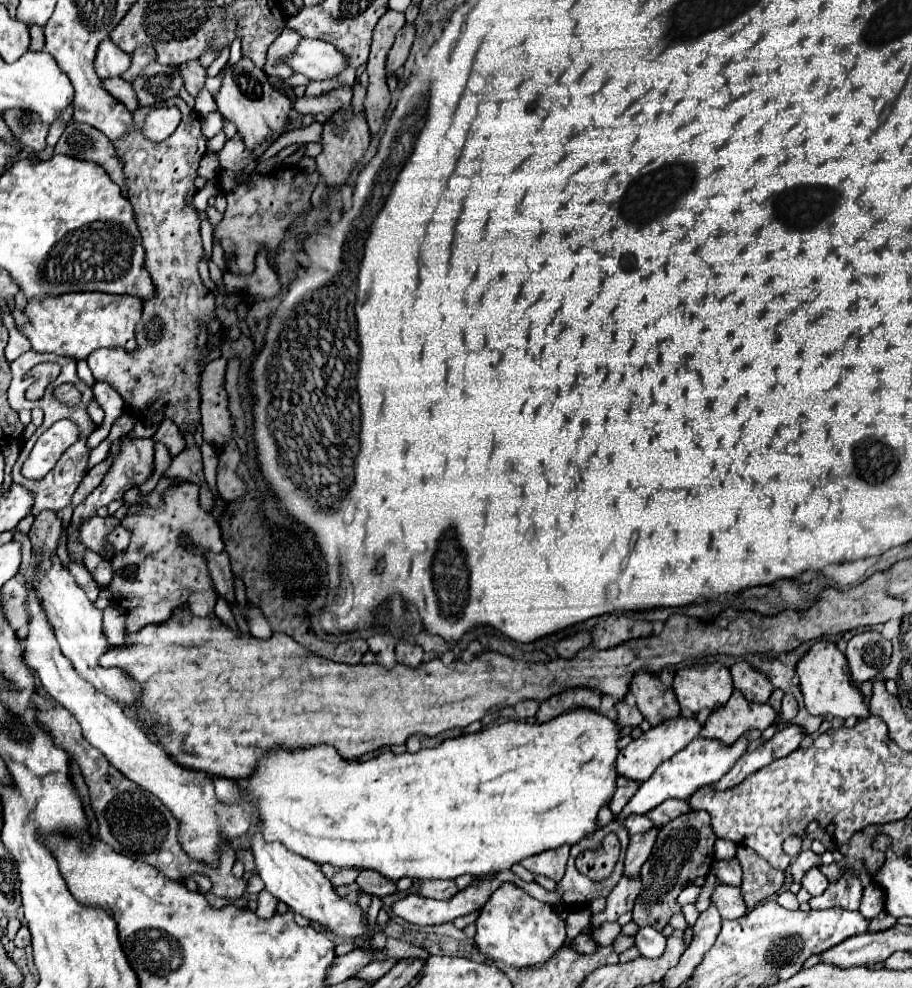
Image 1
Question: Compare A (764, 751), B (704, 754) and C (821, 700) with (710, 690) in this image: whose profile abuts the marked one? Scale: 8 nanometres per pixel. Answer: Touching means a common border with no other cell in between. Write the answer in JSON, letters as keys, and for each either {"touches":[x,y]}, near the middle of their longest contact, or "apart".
{"A":"apart","B":"apart","C":"apart"}

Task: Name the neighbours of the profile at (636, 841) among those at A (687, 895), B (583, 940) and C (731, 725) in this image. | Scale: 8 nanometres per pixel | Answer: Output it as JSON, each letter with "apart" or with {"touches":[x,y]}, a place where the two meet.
{"A":"apart","B":"apart","C":"apart"}

